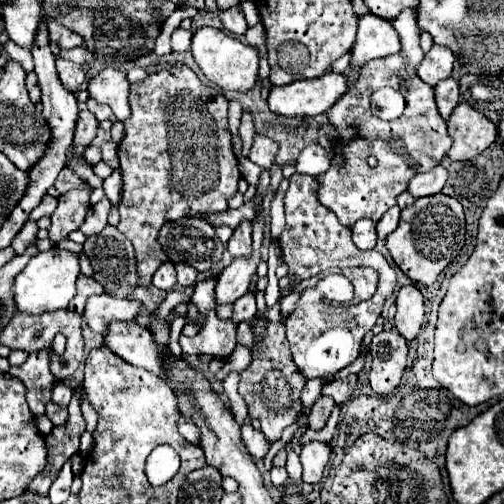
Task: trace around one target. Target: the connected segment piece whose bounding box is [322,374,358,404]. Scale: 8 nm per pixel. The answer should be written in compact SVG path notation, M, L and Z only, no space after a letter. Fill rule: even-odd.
M350 374L344 380L334 380L334 382L324 384L322 394L328 394L328 396L332 396L336 400L336 404L342 404L352 396L356 384L358 384L358 374Z

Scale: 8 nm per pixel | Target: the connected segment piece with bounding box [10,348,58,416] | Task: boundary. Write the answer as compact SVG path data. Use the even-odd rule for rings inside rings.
M48 348L38 350L32 352L22 366L10 368L10 374L18 376L24 382L28 406L34 416L44 414L44 408L52 398L52 388L58 382L56 376L50 372L50 356L52 352Z

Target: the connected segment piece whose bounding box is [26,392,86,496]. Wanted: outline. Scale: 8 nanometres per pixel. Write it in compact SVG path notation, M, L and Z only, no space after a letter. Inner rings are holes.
M74 392L70 404L68 404L68 422L60 428L52 428L52 432L46 436L46 448L48 448L48 464L44 468L44 472L40 472L30 484L28 484L28 492L38 494L38 496L48 496L48 488L52 486L52 482L56 480L60 468L64 466L64 462L78 452L80 446L80 436L86 430L82 412L80 412L80 396Z

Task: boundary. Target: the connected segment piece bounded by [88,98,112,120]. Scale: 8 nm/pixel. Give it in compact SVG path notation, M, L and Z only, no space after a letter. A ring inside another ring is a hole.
M88 98L88 102L90 102L90 112L92 112L92 114L94 114L98 120L108 120L108 118L112 116L110 108L106 108L106 106L98 104L94 98Z

